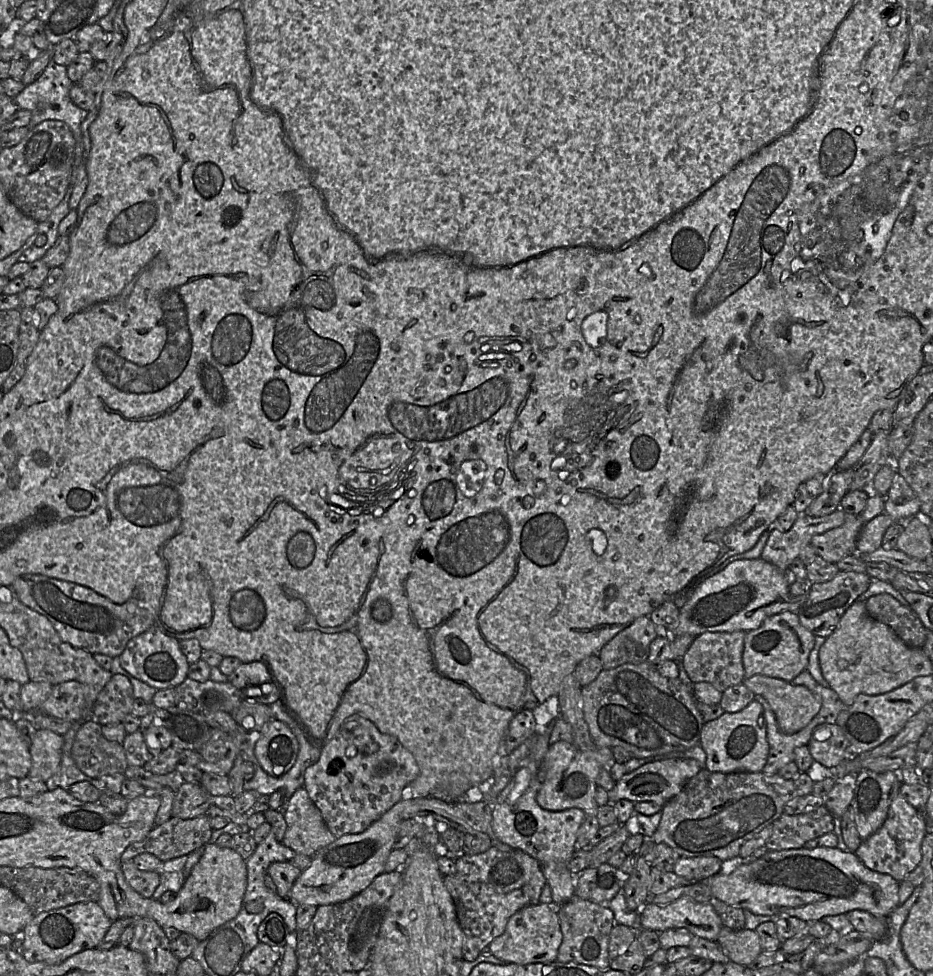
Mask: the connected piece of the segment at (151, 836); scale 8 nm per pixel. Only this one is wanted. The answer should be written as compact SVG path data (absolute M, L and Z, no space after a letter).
M207 814L192 819L171 817L153 829L141 841L132 843L121 856L121 863L142 853L150 853L162 862L188 855L209 843L212 828Z

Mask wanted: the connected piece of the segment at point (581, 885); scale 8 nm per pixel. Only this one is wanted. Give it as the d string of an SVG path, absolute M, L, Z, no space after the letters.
M607 863L588 867L576 875L575 895L603 907L619 892L629 875Z

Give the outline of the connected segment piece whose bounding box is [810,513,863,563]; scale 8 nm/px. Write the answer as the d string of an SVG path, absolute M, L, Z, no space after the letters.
M846 513L843 525L812 537L817 554L830 563L837 563L846 556L858 554L856 544L863 526L862 513Z

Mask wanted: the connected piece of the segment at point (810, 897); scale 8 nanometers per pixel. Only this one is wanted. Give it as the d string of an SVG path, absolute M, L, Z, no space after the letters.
M817 847L814 849L788 849L768 851L760 858L749 863L735 861L720 873L705 880L717 899L754 914L777 918L797 917L807 923L820 921L823 917L846 914L852 910L864 910L877 917L888 917L898 907L899 882L887 874L867 868L850 851L839 848Z

